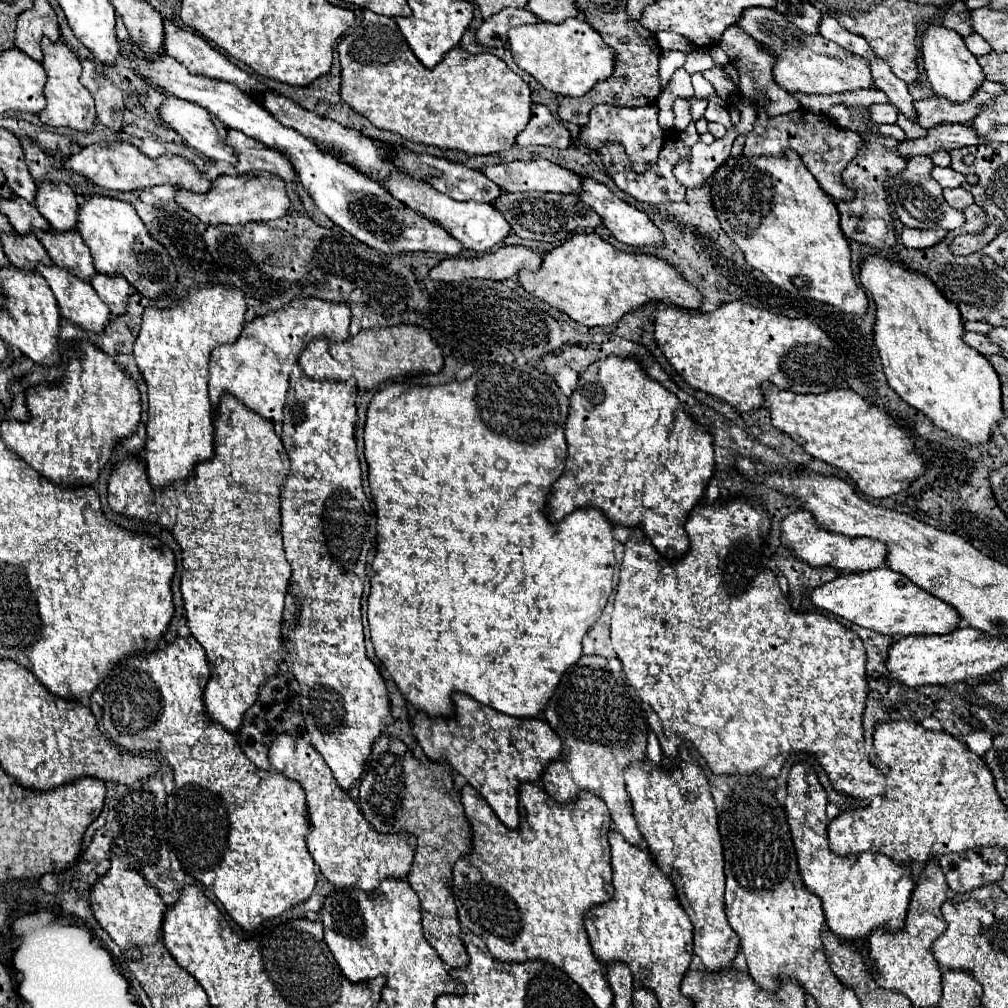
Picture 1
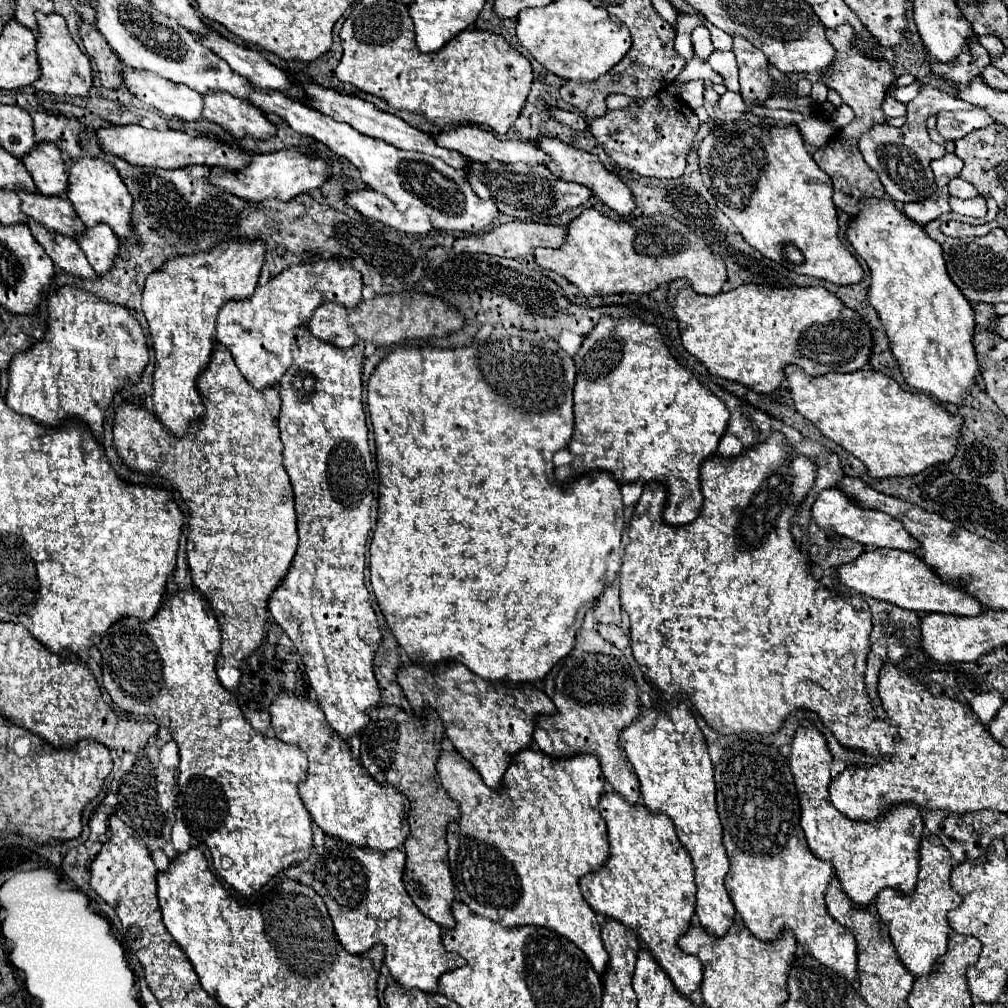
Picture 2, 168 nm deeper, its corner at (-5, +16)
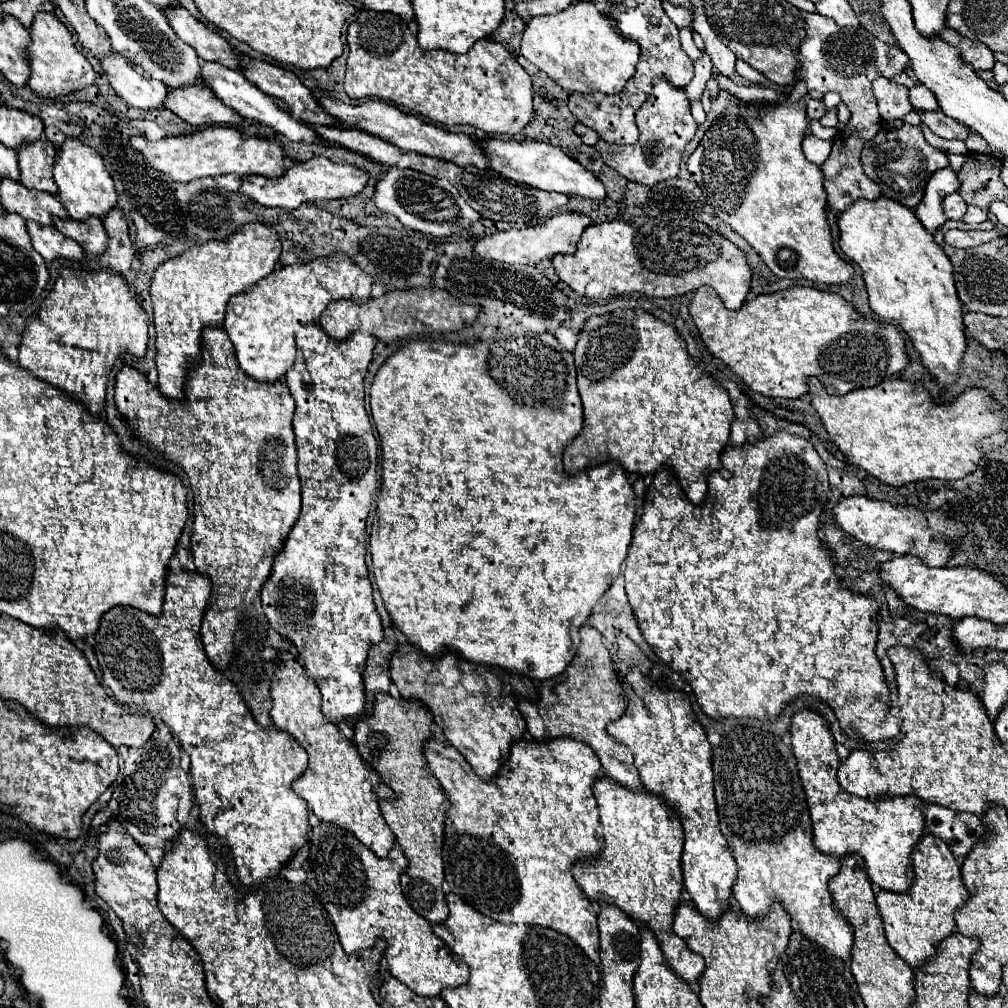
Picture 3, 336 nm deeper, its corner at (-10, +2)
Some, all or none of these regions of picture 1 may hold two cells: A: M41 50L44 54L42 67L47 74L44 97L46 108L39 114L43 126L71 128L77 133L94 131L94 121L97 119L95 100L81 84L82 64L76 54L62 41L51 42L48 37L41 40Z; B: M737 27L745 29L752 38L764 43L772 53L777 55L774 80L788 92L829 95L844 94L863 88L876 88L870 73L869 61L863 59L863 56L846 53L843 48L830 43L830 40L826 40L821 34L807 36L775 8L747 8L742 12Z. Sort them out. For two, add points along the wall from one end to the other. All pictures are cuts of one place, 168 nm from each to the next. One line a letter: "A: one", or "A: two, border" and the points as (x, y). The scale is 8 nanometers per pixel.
A: one
B: one

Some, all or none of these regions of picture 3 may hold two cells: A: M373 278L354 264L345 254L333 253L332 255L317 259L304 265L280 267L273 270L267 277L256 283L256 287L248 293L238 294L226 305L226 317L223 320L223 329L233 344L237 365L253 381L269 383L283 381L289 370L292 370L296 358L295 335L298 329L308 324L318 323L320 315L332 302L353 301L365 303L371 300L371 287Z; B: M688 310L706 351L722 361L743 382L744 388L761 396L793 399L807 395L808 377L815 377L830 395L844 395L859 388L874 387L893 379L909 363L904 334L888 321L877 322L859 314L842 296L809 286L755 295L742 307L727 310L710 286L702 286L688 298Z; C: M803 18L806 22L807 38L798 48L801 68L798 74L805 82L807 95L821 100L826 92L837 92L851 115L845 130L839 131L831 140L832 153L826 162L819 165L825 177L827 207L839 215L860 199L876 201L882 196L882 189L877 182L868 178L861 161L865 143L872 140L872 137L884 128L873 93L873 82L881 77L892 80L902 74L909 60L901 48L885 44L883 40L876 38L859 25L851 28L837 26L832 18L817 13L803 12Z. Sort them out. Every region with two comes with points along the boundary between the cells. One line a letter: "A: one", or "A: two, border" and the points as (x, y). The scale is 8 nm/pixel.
A: one
B: one
C: one

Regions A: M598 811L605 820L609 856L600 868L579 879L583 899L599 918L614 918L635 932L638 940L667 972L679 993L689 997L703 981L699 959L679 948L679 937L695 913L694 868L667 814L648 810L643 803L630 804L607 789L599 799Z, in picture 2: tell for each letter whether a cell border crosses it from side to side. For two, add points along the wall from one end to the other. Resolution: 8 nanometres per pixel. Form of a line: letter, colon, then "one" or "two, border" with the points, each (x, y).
A: one

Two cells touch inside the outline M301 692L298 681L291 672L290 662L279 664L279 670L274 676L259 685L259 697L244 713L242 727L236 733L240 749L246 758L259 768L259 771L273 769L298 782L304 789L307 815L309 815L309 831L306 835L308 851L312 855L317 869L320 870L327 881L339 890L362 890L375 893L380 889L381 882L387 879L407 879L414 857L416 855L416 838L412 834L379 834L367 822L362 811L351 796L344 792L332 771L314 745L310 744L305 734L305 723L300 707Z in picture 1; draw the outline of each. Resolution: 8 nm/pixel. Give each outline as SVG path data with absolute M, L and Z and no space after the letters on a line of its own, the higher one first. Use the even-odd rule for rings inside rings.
M290 662L279 664L279 670L274 676L259 685L259 697L244 713L242 727L236 733L240 749L246 758L259 768L259 771L271 769L269 761L270 745L276 741L279 734L304 736L305 723L300 707L301 692L298 681L291 672Z
M279 734L275 742L270 745L268 753L270 765L273 771L278 772L298 782L304 789L307 815L309 815L309 831L306 835L308 851L312 855L317 869L320 870L327 881L339 890L362 890L375 893L380 889L381 882L387 879L407 879L414 857L416 855L416 838L412 834L379 834L367 822L362 811L351 796L344 792L332 771L324 762L324 759L314 745L310 744L306 736Z

